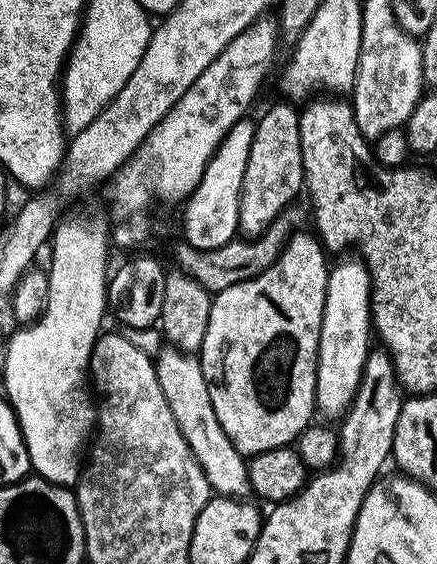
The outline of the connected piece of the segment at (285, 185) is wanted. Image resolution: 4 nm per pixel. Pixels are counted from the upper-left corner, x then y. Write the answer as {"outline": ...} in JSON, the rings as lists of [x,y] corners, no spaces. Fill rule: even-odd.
{"outline":[[[292,103],[273,104],[256,121],[251,142],[251,154],[247,158],[247,170],[243,170],[243,186],[239,194],[240,235],[245,238],[258,236],[267,226],[286,211],[285,208],[302,191],[303,154],[299,146],[299,112]]]}

